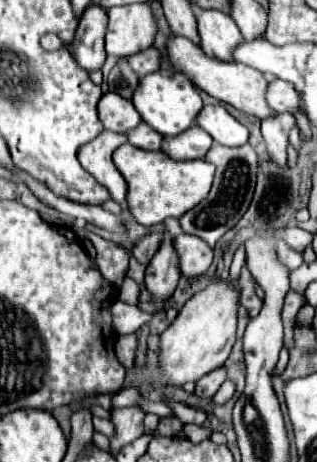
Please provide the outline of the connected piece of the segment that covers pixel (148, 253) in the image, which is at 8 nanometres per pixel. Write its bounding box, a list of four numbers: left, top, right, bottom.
[133,233,163,265]

